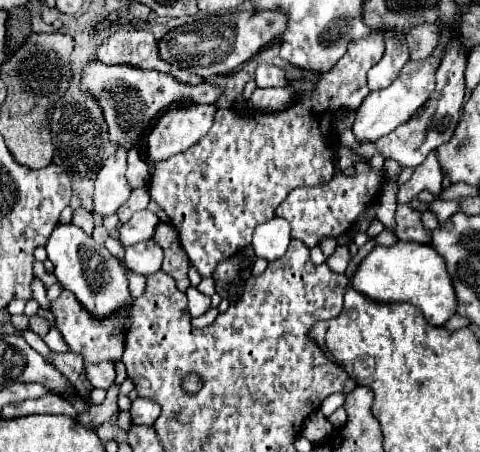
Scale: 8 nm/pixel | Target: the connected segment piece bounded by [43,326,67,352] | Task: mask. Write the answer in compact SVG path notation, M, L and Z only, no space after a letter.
M55 326L47 332L47 336L43 340L53 352L67 352L67 346L65 346L65 342L63 342L63 338L61 338L61 334L59 334L59 330Z

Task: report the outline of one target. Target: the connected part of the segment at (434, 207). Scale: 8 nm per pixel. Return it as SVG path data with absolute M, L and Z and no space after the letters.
M434 200L429 210L432 211L438 218L439 223L443 223L453 214L459 212L459 207L456 200L451 201L439 201Z

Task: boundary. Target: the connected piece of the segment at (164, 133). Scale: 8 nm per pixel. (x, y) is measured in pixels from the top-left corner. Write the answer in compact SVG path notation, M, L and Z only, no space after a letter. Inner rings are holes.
M189 104L167 110L147 138L147 162L157 164L199 142L213 124L213 104Z

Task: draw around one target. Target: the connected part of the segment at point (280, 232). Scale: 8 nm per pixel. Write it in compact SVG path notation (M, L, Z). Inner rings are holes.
M273 218L273 220L257 226L257 230L253 234L253 242L251 242L255 256L265 258L267 262L281 258L291 242L289 232L291 232L291 226L283 218Z

